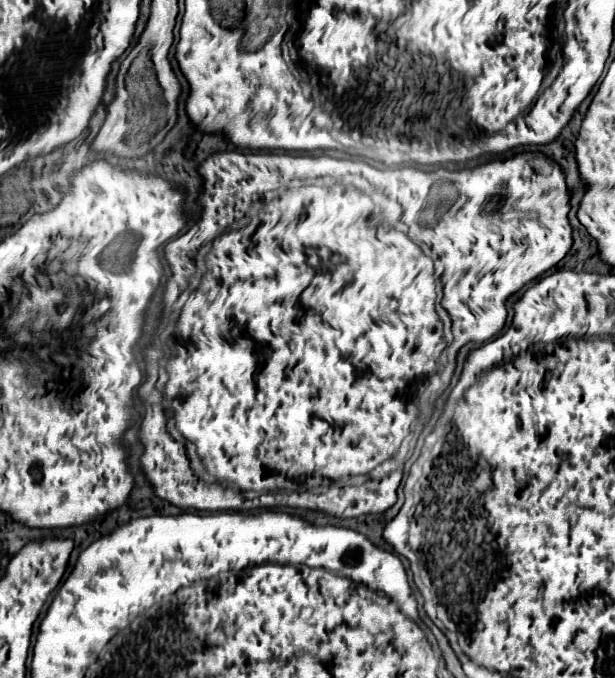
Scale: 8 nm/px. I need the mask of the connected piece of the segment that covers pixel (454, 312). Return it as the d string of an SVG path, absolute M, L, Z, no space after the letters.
M522 153L506 161L490 161L476 169L434 173L416 167L390 171L390 183L384 193L404 205L400 221L408 227L408 237L418 239L444 263L442 273L442 307L452 319L452 345L448 355L456 353L464 343L484 343L504 327L507 310L504 301L522 285L554 267L572 247L572 227L568 223L570 193L566 189L564 171L542 153Z

